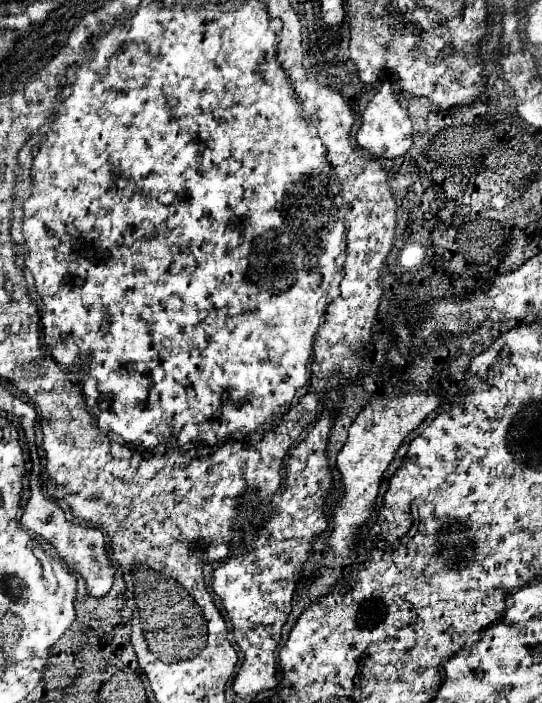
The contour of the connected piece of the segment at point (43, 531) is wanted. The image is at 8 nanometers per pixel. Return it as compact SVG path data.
M40 484L30 486L30 492L32 492L32 496L30 496L30 500L28 500L26 508L24 508L22 524L28 530L32 530L34 534L42 536L48 544L52 544L56 548L58 556L66 562L66 566L72 572L78 572L78 574L84 576L86 588L88 588L90 596L96 596L96 598L106 596L110 592L112 584L114 584L114 572L116 570L114 570L112 562L106 556L104 534L100 530L96 530L96 528L84 528L84 526L76 526L76 524L68 522L64 518L62 508L56 502L52 502L52 500L48 500L48 498L42 496Z

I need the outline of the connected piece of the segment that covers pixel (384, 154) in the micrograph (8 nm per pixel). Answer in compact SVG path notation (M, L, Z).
M390 90L374 94L374 98L368 102L364 114L362 114L362 126L356 134L356 142L360 148L368 150L374 156L380 158L398 158L404 156L412 146L412 122L406 114L406 110L396 102Z

